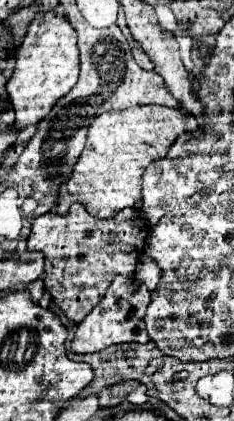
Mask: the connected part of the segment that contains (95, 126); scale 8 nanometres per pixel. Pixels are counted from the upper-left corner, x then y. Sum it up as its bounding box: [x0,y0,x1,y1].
[55,104,199,218]

